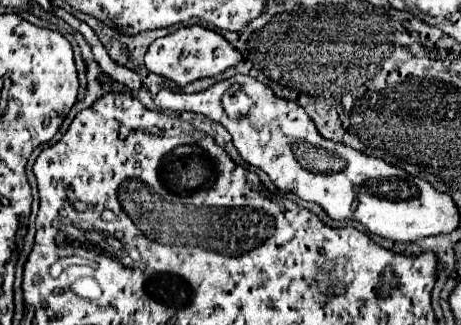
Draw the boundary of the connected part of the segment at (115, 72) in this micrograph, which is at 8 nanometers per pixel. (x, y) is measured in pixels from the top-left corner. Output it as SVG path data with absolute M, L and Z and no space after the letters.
M95 35L95 39L87 39L87 43L91 45L91 51L93 51L95 61L99 63L99 67L101 67L113 81L125 85L125 87L131 89L131 91L139 91L140 75L133 70L131 71L131 69L127 69L127 67L123 67L123 65L119 65L119 63L115 63L115 61L107 55L105 47L99 43L99 37L97 37L97 35Z

